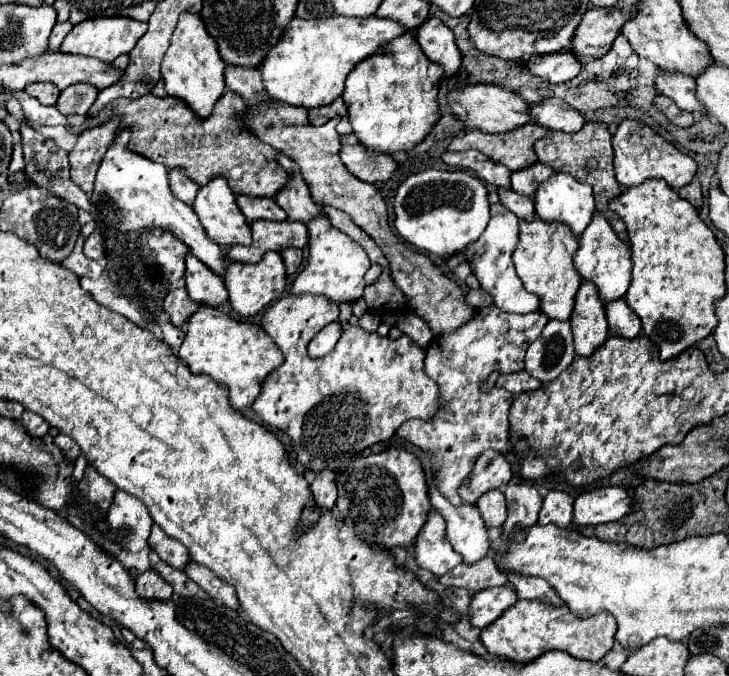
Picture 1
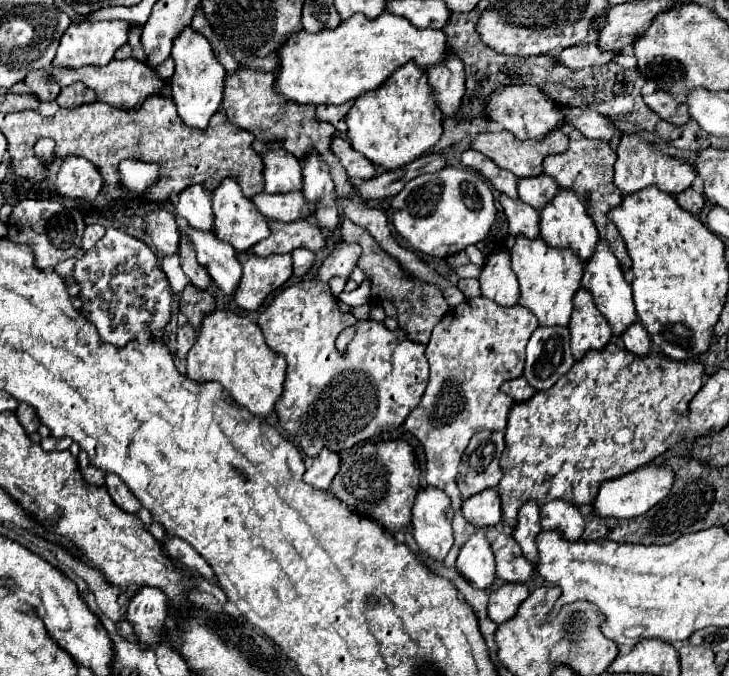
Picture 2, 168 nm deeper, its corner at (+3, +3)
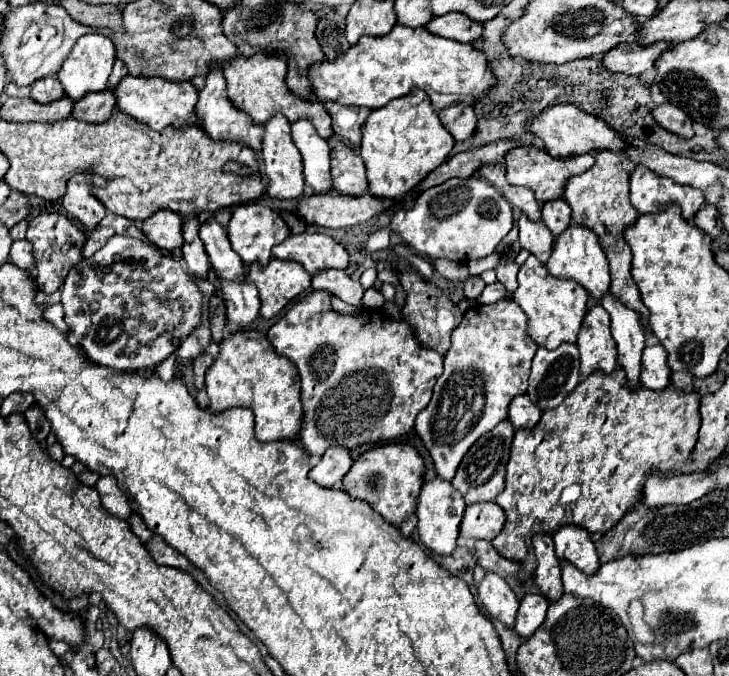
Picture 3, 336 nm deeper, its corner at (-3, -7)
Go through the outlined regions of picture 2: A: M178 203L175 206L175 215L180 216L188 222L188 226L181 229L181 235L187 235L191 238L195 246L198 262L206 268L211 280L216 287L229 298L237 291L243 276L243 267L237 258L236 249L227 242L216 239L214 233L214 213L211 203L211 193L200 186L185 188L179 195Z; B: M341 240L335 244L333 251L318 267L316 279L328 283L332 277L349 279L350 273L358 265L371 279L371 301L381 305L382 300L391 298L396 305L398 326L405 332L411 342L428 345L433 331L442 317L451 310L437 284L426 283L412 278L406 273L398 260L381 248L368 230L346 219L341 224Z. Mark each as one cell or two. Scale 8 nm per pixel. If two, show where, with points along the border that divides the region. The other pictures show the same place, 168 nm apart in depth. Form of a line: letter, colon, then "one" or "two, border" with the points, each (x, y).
A: two, border (188, 225), (201, 231), (213, 233)
B: two, border (340, 240), (358, 246), (360, 253), (357, 264)

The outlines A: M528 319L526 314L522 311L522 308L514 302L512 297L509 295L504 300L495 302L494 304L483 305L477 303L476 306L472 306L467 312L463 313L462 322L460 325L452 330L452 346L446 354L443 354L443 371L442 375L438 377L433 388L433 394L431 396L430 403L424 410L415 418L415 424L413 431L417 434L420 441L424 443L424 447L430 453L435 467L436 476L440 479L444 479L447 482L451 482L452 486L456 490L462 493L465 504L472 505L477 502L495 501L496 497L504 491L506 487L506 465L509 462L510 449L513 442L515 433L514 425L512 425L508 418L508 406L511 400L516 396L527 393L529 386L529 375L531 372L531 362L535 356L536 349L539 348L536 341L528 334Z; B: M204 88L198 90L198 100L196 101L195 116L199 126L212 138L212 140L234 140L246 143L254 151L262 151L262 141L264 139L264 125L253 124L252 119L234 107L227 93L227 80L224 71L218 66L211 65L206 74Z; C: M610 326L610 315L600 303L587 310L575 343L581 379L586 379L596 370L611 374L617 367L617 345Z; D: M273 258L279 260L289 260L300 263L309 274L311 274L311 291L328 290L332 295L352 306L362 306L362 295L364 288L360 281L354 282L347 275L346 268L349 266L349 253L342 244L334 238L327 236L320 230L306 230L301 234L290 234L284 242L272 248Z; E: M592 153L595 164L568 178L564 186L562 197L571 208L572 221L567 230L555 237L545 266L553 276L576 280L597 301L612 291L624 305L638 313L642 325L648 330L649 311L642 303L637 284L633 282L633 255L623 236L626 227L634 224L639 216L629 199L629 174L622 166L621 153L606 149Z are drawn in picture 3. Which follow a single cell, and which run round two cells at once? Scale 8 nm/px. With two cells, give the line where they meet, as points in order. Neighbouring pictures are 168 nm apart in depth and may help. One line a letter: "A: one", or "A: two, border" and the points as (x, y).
A: two, border (506, 420), (500, 421), (484, 433), (466, 451), (451, 481)
B: one
C: one
D: two, border (345, 270), (327, 267), (311, 275)
E: two, border (571, 223), (585, 225), (598, 238), (608, 261), (608, 271), (610, 274), (609, 290)

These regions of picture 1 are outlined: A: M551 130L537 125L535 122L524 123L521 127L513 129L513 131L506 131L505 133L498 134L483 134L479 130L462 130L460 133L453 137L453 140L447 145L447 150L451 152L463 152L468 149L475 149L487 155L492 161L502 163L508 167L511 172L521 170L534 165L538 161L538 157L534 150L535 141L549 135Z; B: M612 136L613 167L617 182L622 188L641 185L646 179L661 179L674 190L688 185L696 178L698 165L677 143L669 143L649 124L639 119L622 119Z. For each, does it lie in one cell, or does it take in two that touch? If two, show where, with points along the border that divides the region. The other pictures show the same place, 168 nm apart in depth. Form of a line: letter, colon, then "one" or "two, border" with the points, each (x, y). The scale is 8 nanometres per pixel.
A: one
B: one

